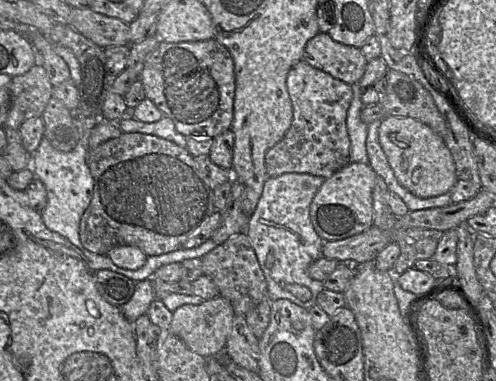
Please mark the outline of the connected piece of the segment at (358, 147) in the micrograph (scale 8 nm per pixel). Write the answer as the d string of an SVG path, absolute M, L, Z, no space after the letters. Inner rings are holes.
M359 82L351 85L353 98L347 112L346 127L350 139L350 162L368 163L366 150L367 128L361 119L363 102Z

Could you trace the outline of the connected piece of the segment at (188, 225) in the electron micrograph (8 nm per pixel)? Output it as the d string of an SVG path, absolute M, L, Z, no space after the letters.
M139 132L122 133L119 137L109 139L87 153L87 165L94 179L94 188L91 202L80 220L79 236L87 250L99 254L107 252L120 245L139 247L148 256L159 256L183 248L183 244L192 236L198 234L215 210L213 189L209 187L202 176L194 157L184 147L152 134Z

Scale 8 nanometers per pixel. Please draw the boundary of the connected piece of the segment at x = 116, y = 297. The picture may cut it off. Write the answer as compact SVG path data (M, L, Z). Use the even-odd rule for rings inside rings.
M102 269L95 272L99 293L112 305L121 307L132 297L136 282L120 273Z

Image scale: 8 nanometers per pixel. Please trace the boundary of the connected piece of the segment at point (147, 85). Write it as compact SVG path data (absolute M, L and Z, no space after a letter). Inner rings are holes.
M215 38L198 42L160 41L145 61L140 78L145 95L169 117L185 137L215 138L232 126L235 95L234 61L229 50Z

